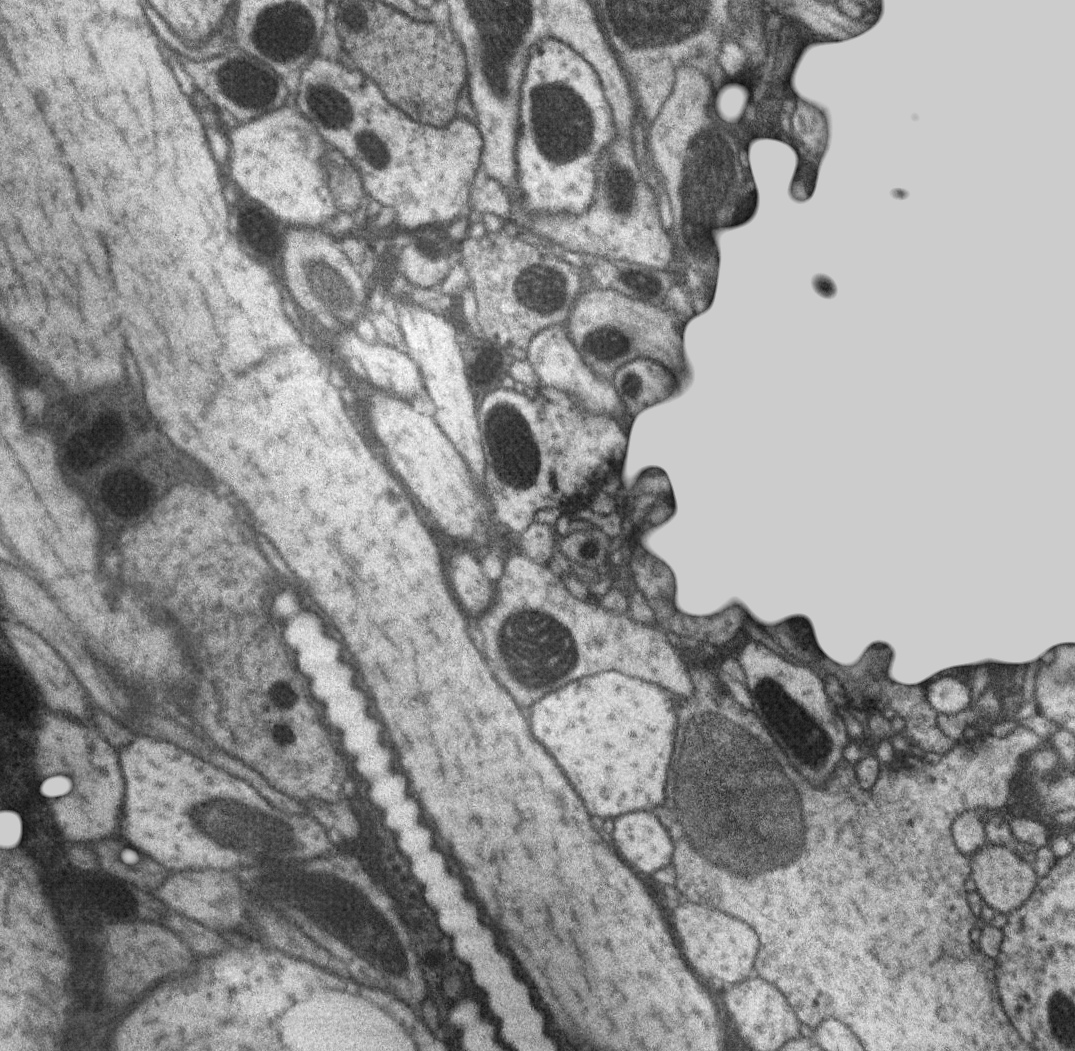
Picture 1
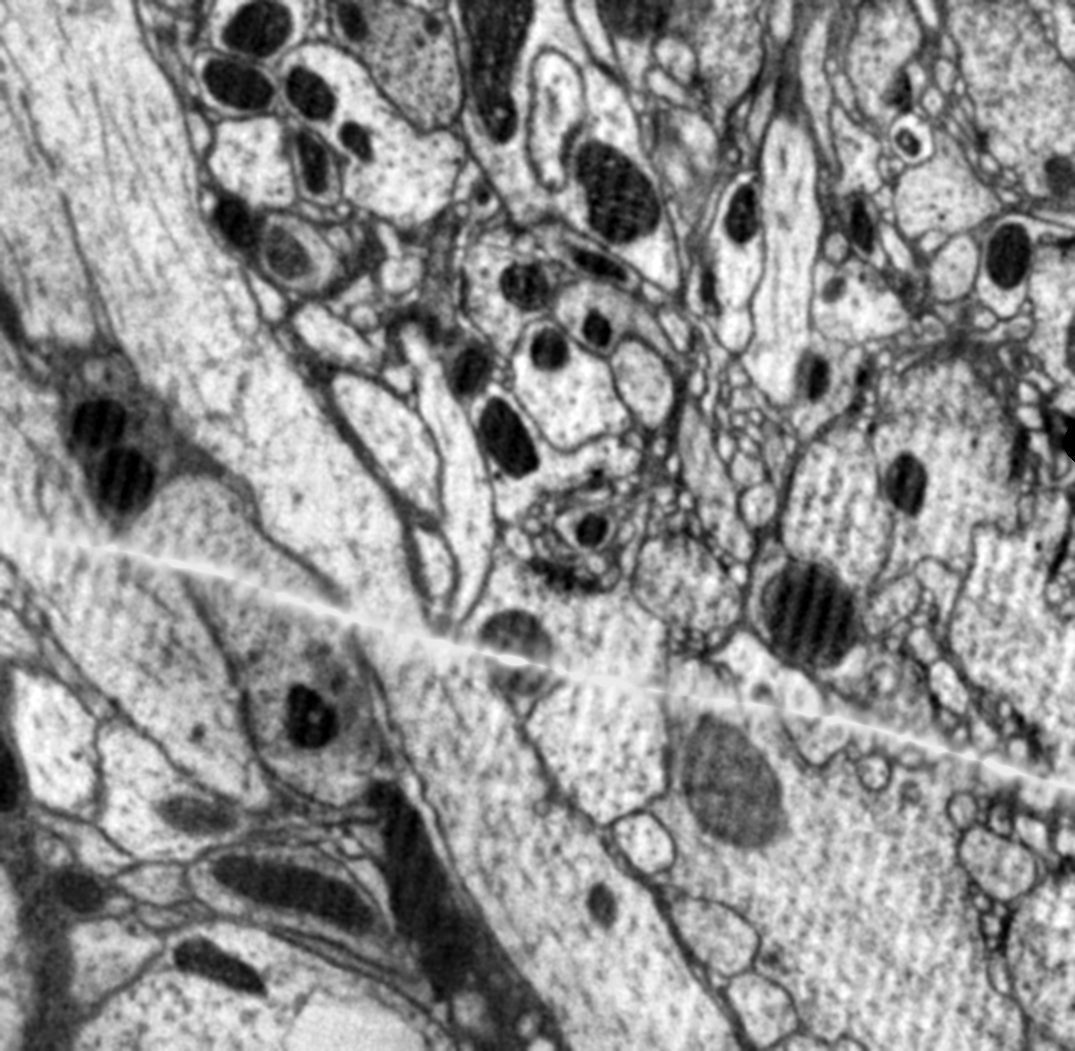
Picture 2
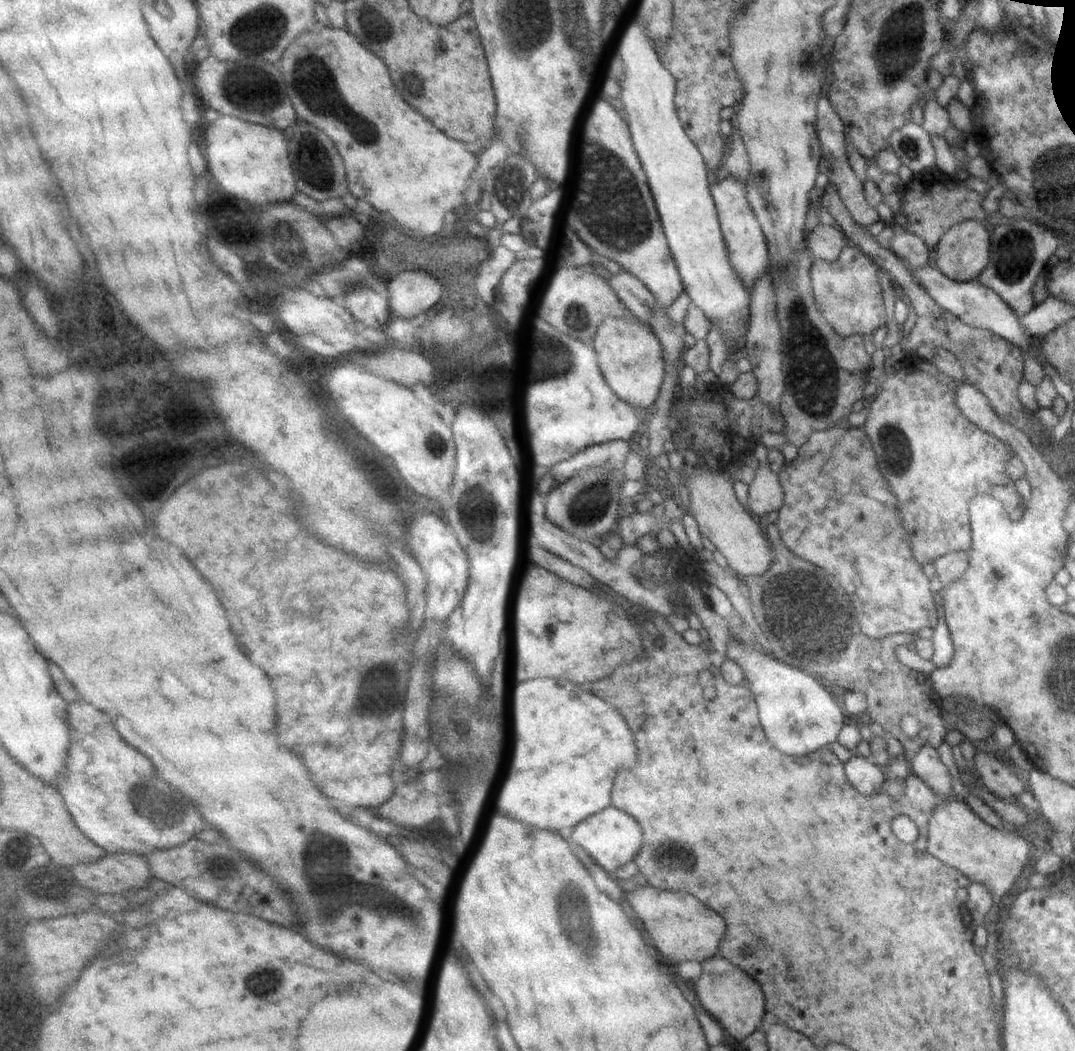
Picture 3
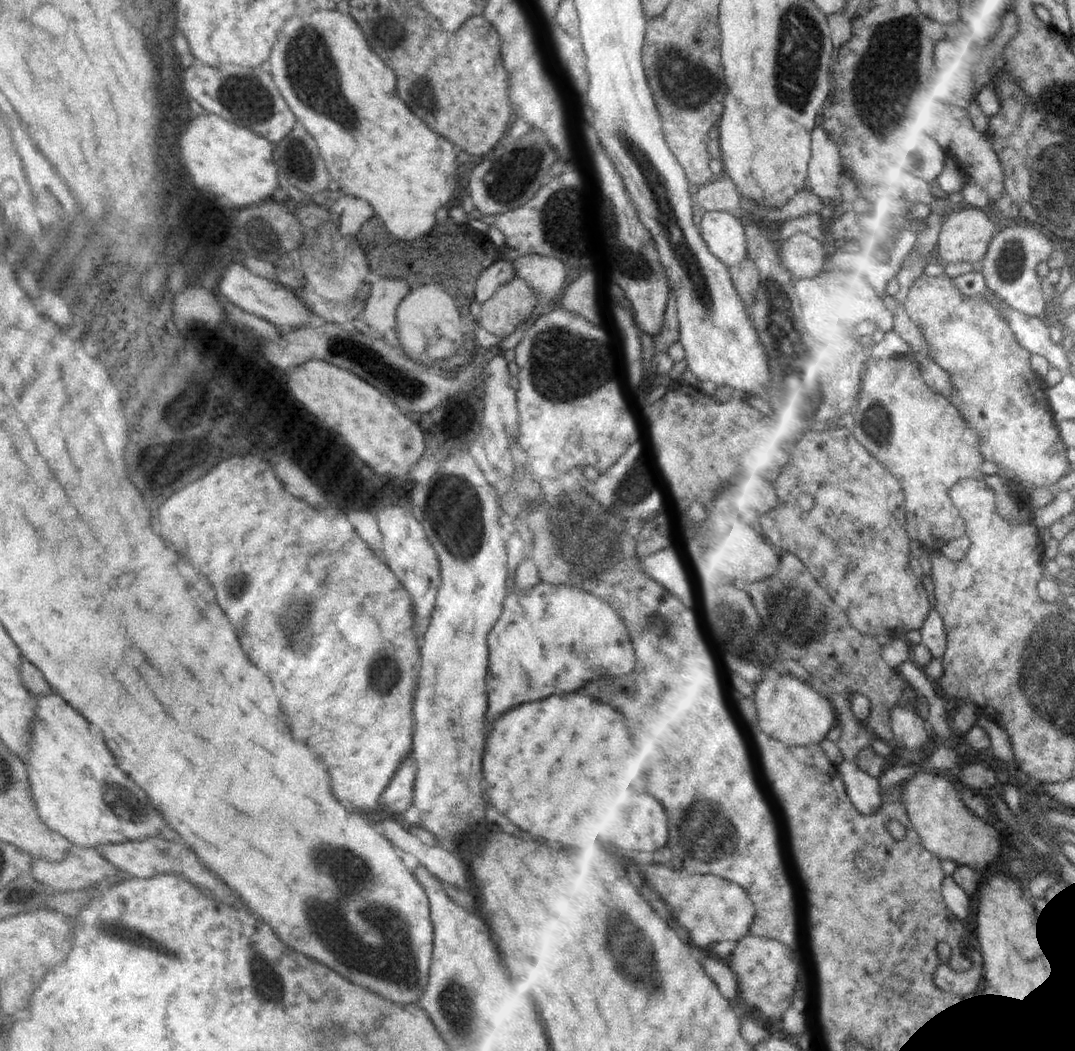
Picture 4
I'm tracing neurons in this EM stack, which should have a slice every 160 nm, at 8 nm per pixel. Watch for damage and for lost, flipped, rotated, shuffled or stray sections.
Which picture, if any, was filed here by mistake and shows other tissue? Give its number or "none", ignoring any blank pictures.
none

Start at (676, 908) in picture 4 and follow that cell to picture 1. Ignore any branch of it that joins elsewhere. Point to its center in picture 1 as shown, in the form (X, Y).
(719, 947)

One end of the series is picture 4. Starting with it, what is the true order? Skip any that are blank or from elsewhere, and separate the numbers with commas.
4, 3, 2, 1

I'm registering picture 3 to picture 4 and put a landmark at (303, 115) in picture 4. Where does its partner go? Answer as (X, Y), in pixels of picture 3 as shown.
(303, 112)

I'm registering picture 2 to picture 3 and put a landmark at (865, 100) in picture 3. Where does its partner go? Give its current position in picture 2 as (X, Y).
(871, 100)

